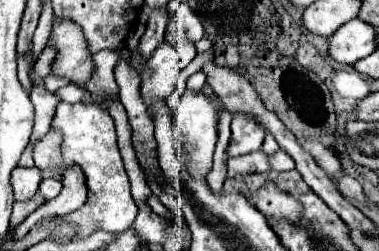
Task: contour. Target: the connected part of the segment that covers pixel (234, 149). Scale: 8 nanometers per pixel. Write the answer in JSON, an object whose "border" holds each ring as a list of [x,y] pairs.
{"border":[[[236,112],[232,118],[232,138],[230,138],[228,156],[242,156],[260,150],[264,136],[266,130],[262,128],[262,124],[256,122],[254,116]]]}

